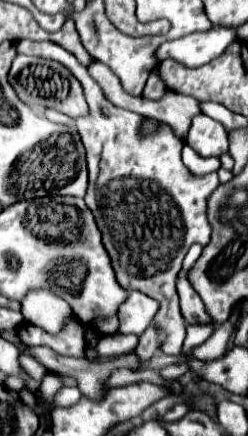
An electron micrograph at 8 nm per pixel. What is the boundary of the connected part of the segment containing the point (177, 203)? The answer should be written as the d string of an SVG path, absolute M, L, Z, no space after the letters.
M23 39L17 45L17 53L59 61L83 85L85 99L87 99L87 105L89 105L89 115L79 117L75 121L77 131L79 131L83 143L101 143L103 145L101 155L99 155L99 163L97 163L97 169L95 169L97 175L93 173L93 177L89 179L85 203L91 209L95 223L97 223L97 227L103 235L103 245L105 245L105 249L111 257L111 265L115 269L115 277L117 277L119 285L127 291L135 289L135 291L147 293L149 297L155 297L159 301L159 311L153 319L155 329L163 335L159 349L167 355L179 355L183 339L185 339L185 319L179 311L179 297L177 297L177 291L175 291L175 279L177 279L177 273L181 271L181 261L183 261L185 253L189 251L189 247L193 243L199 243L199 245L209 243L211 227L209 227L209 221L205 217L205 209L207 209L207 197L219 185L217 173L207 173L207 175L201 175L201 177L193 175L181 161L183 141L179 141L179 137L175 137L175 133L171 133L169 125L159 123L157 131L145 135L143 133L145 117L111 105L111 101L103 95L101 87L91 79L87 67L79 65L79 61L71 53L67 53L61 45L57 45L53 41L35 43L35 41Z

